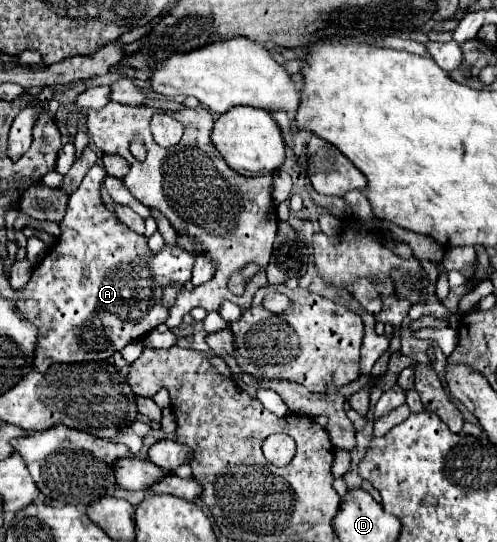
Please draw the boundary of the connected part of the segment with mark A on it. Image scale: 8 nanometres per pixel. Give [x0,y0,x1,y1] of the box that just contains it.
[16,165,196,371]

